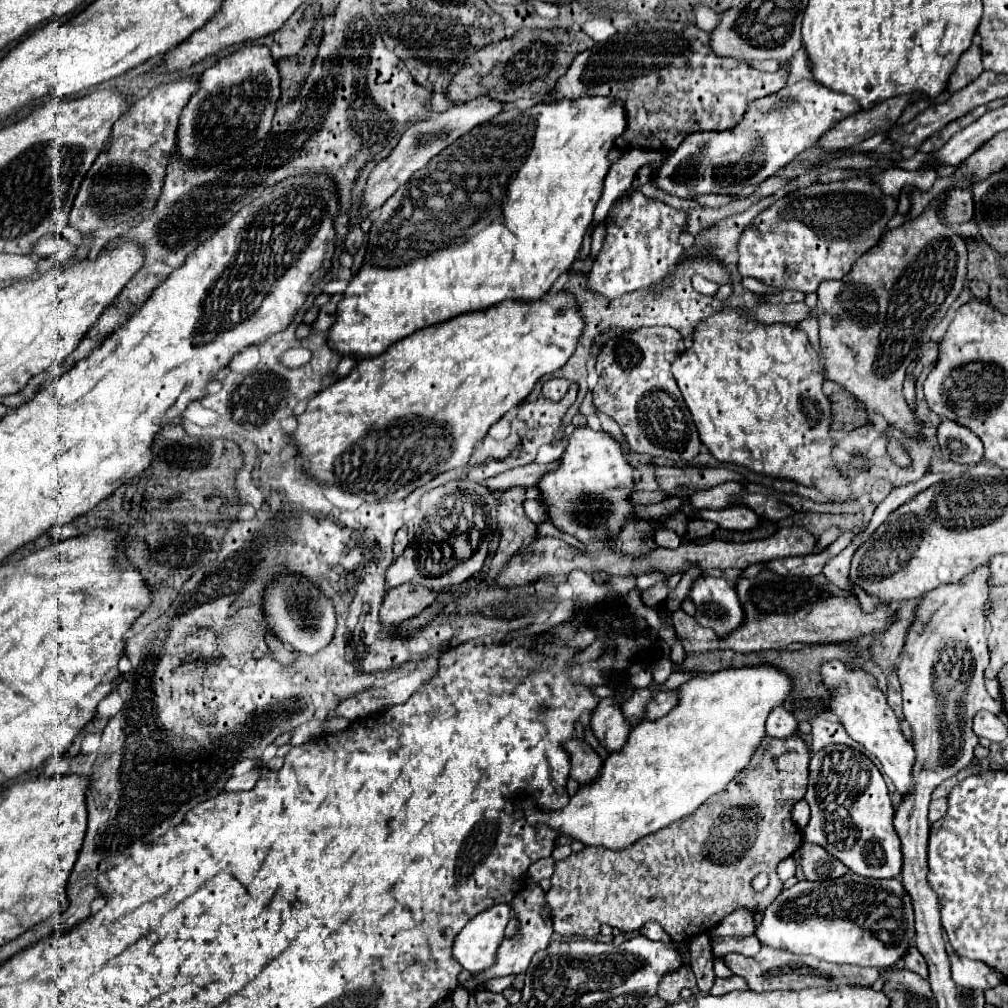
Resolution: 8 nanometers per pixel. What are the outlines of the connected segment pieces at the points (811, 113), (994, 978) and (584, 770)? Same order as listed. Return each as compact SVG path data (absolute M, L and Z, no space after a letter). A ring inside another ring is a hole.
M802 79L766 99L750 103L742 121L730 129L688 135L664 161L654 185L686 199L702 193L744 197L744 187L754 189L764 179L776 175L796 155L812 147L822 133L860 109L854 97L826 89L816 79Z
M950 955L950 965L952 965L952 979L966 987L966 989L976 989L976 991L986 991L988 987L998 987L998 983L1004 983L1004 977L1000 971L994 971L990 965L972 961L966 957Z
M578 739L568 741L564 747L570 753L570 761L572 761L570 777L578 785L590 785L590 781L596 781L602 769L602 759L598 757L598 753L590 745Z

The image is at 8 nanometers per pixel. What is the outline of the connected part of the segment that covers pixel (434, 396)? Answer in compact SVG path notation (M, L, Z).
M548 291L538 301L502 301L488 309L464 313L464 315L458 315L458 317L446 321L446 323L430 325L430 327L394 343L382 355L376 355L372 359L360 359L348 377L338 379L330 387L322 389L316 397L312 397L308 401L306 411L298 417L298 429L292 435L292 443L300 449L302 457L308 457L310 475L318 477L322 485L336 485L348 493L354 493L354 495L364 493L364 495L376 495L378 499L390 499L390 501L404 499L408 493L412 493L416 487L432 481L436 475L456 469L456 467L464 467L468 463L476 443L480 443L486 437L488 429L496 421L500 421L504 417L504 413L508 413L512 407L520 405L530 395L530 391L534 389L534 385L540 377L544 377L548 373L556 373L560 367L566 365L566 361L574 353L574 347L578 345L578 335L582 335L582 319L578 319L578 311L574 311L574 295L570 295L568 291L556 291L556 293Z

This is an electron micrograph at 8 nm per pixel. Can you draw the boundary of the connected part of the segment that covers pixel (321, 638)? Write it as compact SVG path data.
M292 573L282 575L274 585L270 585L264 593L264 613L274 629L276 637L284 643L292 645L294 651L302 653L318 653L322 647L326 647L334 635L336 627L336 615L334 605L330 599L322 597L314 585L310 585L306 579L296 577Z

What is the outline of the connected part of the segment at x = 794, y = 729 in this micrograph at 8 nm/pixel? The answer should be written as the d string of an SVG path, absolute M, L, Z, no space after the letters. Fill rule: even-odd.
M778 707L774 709L774 715L768 717L768 727L766 727L766 733L770 737L790 737L794 733L798 733L798 721L794 719L792 713L788 713L784 707Z

